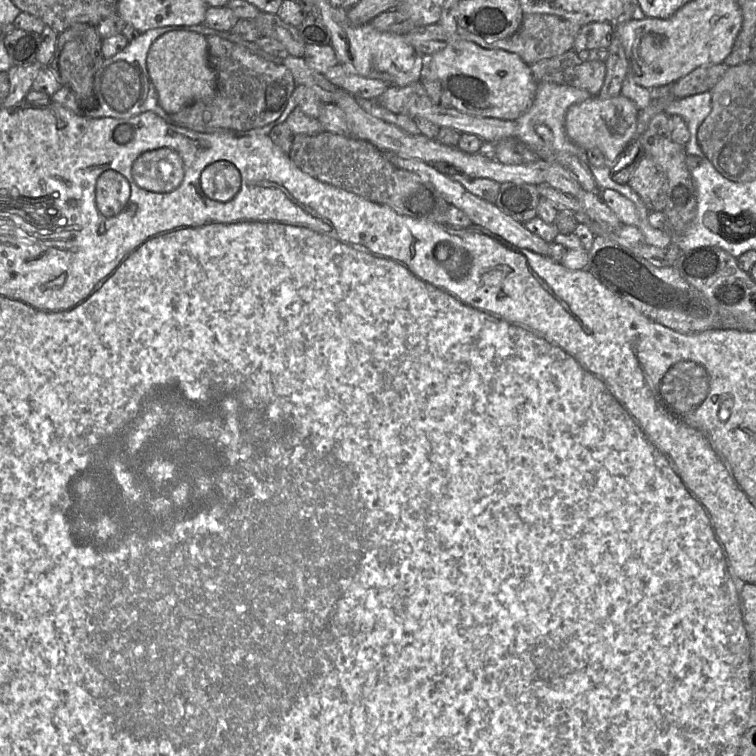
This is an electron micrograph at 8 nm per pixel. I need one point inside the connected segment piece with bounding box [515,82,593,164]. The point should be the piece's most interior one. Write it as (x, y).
(541, 128)

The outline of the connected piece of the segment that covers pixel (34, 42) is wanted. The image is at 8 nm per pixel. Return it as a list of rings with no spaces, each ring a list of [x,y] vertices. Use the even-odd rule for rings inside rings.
[[[14,29],[3,37],[13,66],[25,66],[37,62],[40,41],[40,34],[21,29]]]

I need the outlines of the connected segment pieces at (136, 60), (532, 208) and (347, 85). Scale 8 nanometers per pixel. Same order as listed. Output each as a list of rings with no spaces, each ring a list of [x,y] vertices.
[[[203,23],[194,26],[167,26],[147,30],[139,33],[127,46],[119,53],[110,58],[105,58],[101,66],[94,74],[93,90],[97,101],[94,109],[88,110],[80,107],[73,92],[65,86],[51,97],[67,97],[71,101],[71,108],[74,113],[87,117],[112,117],[112,118],[131,118],[143,112],[152,111],[164,119],[171,121],[168,114],[158,103],[156,89],[151,82],[147,69],[147,55],[152,43],[160,36],[172,31],[194,31],[199,34],[216,35],[220,37],[220,31],[209,28]]]
[[[502,183],[495,205],[516,221],[525,224],[538,216],[541,196],[537,185],[527,183]]]
[[[339,63],[323,74],[341,90],[363,99],[375,100],[390,87],[382,80],[363,77],[348,66]]]

